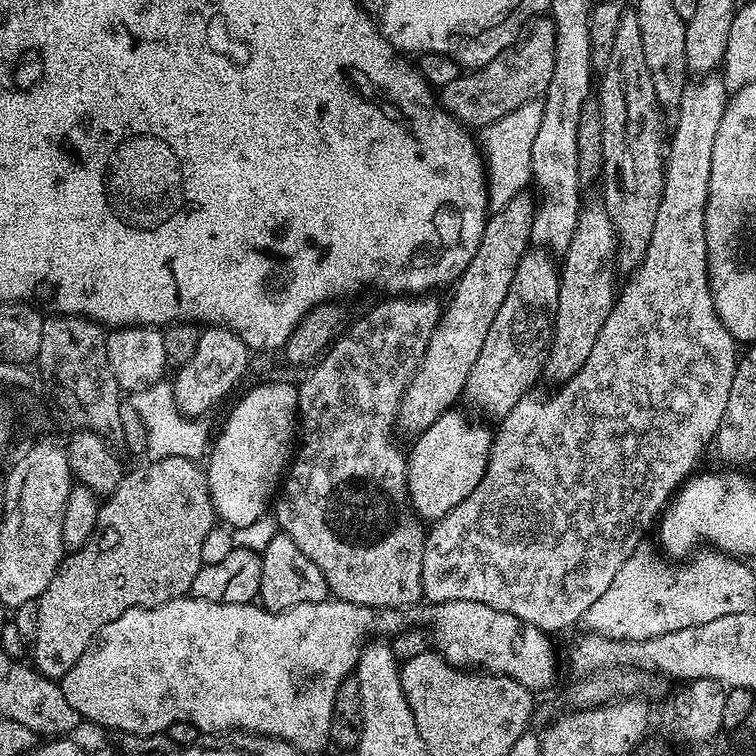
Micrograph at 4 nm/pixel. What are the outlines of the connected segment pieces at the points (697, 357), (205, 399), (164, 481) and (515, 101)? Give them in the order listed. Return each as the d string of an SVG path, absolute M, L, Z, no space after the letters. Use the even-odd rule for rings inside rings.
M704 74L699 78L693 79L684 85L684 93L682 94L682 102L678 111L675 113L676 129L671 129L670 143L666 148L666 163L664 165L664 189L662 190L662 202L658 206L658 218L654 218L654 234L650 234L650 246L646 246L646 256L643 264L640 264L631 273L632 276L628 281L623 281L622 287L619 289L616 302L610 310L610 318L606 318L606 322L602 326L602 330L598 334L598 342L594 342L594 350L590 350L590 358L586 358L586 366L582 366L582 370L578 370L578 374L574 374L574 378L563 381L559 385L560 388L553 396L535 396L529 394L523 396L514 406L514 410L510 410L510 414L506 414L499 421L500 429L495 429L492 437L492 449L490 450L490 458L486 466L486 474L482 474L482 482L478 482L478 486L474 486L474 490L470 490L470 494L462 502L458 502L458 506L454 506L454 510L450 510L450 514L446 514L442 519L435 521L427 529L424 538L424 549L422 550L422 570L420 577L422 578L422 590L424 591L423 599L429 605L441 604L442 602L450 602L451 600L461 600L462 602L482 602L486 606L494 606L494 610L502 610L506 614L514 614L514 618L518 618L527 624L533 624L536 628L543 629L549 634L557 634L563 628L568 628L571 624L579 625L584 619L586 610L590 610L597 598L602 598L603 592L610 586L610 582L614 582L614 574L618 574L618 570L622 570L622 562L626 562L626 558L630 558L630 554L634 554L634 550L639 548L644 536L648 532L648 527L653 527L654 521L663 513L667 503L672 499L674 493L679 489L680 485L693 475L696 463L700 460L700 455L704 451L709 451L710 445L715 441L716 431L722 422L722 414L726 414L726 402L730 399L730 382L734 382L734 374L736 373L736 365L738 363L738 342L730 334L730 330L726 330L726 326L722 326L722 318L718 318L718 314L714 308L714 298L712 297L712 287L708 281L708 251L706 250L706 234L704 233L704 211L706 210L706 198L708 197L708 186L710 184L710 153L714 151L714 134L718 134L718 122L722 122L722 114L724 108L729 102L729 93L724 85L723 75L720 74Z
M208 326L198 338L190 360L175 369L176 377L170 380L176 408L184 416L203 417L243 376L248 368L250 349L238 334L225 328Z
M162 458L161 460L148 460L141 468L136 468L133 472L132 469L125 471L122 482L118 482L118 490L114 490L101 503L98 510L98 522L94 526L94 534L90 534L86 546L82 546L77 552L68 552L65 555L60 562L60 569L56 571L50 582L50 586L46 586L46 590L40 595L38 634L30 644L30 656L32 652L33 658L31 657L31 659L34 661L36 671L40 672L47 680L59 682L72 669L74 662L78 662L78 658L82 658L82 654L92 645L96 635L107 624L114 622L114 618L126 614L126 610L131 608L153 608L159 604L165 604L168 600L177 600L180 596L189 595L194 582L194 574L198 574L202 564L202 542L206 539L206 534L210 534L210 530L217 523L217 520L218 517L208 493L208 473L197 461L186 458Z
M539 16L528 22L513 46L482 68L448 81L438 94L444 107L467 127L485 128L528 101L543 97L554 72L556 28L549 17Z

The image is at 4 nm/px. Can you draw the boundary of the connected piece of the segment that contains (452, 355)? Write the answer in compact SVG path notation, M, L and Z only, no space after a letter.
M522 191L512 201L506 202L504 208L493 211L488 217L488 221L484 224L482 230L482 242L478 242L478 250L474 250L474 258L470 258L470 266L466 266L466 270L456 281L454 287L451 289L452 297L449 298L448 304L446 300L446 307L441 311L440 321L434 330L434 334L430 338L430 342L426 346L426 354L422 358L422 362L418 366L418 370L414 374L414 378L408 383L408 389L404 392L404 397L400 403L400 409L396 411L396 428L399 431L404 431L408 438L415 438L420 433L425 432L443 412L453 411L455 400L459 401L464 394L464 387L466 386L466 378L470 378L470 370L474 366L474 362L478 362L478 354L482 351L482 346L486 342L486 334L490 334L490 325L494 323L494 318L498 314L498 310L502 310L502 302L506 302L506 294L510 294L510 282L514 282L514 274L518 270L518 262L522 262L524 253L528 251L532 244L532 215L536 213L536 200L531 195L528 197L527 191Z

